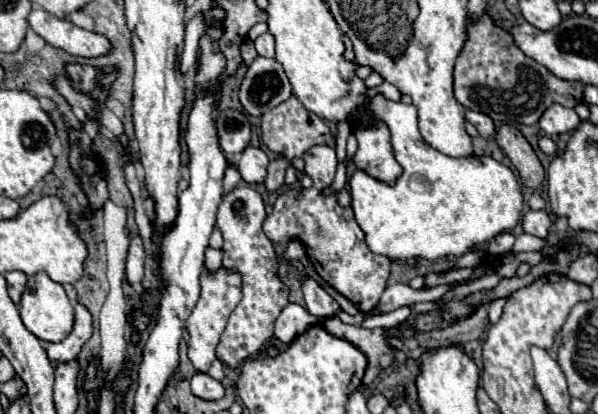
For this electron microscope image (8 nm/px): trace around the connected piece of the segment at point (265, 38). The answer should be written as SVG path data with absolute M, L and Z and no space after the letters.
M268 32L262 34L262 36L258 36L258 38L254 40L254 46L256 46L256 50L258 50L260 56L264 56L264 58L274 58L274 38L272 38Z

